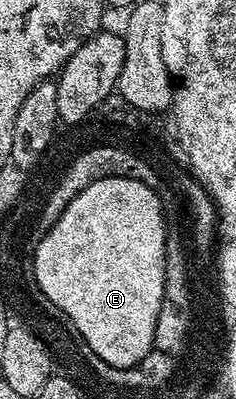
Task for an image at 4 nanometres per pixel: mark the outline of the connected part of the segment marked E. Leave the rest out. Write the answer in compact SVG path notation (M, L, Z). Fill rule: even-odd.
M137 177L99 179L95 183L91 183L91 187L79 191L79 195L75 195L75 199L71 199L69 206L57 216L57 222L49 226L49 230L43 235L34 255L35 279L39 283L43 295L47 295L47 299L51 299L55 303L55 307L70 317L71 323L75 323L80 335L83 335L83 339L87 341L91 350L95 351L95 355L100 355L106 363L115 368L131 368L132 361L140 362L143 360L146 356L144 350L147 347L153 349L153 344L149 342L147 291L153 285L153 279L149 277L149 273L157 271L157 221L155 221L157 200L155 200L155 195L151 187L144 186Z

